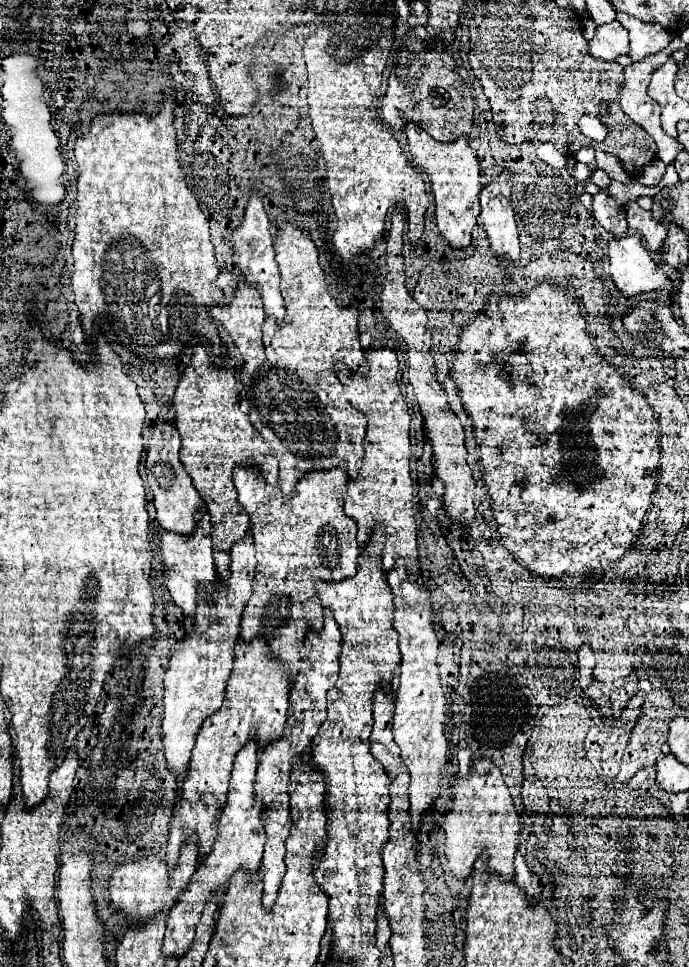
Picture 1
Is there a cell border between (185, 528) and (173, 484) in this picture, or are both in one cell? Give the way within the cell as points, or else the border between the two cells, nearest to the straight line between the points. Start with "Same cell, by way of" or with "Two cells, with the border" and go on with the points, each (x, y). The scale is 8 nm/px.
Same cell, by way of (181, 506)

